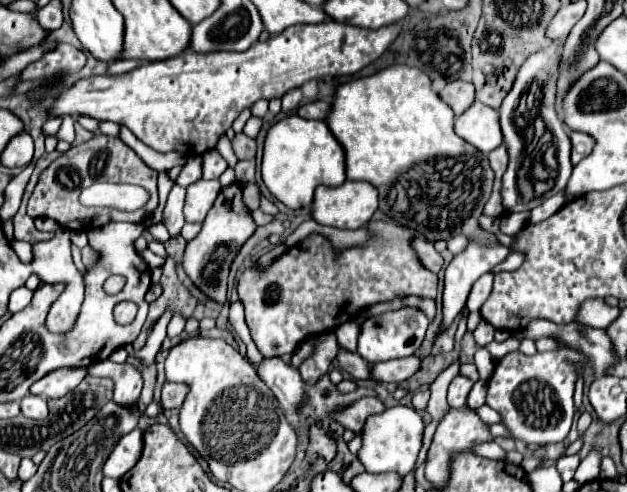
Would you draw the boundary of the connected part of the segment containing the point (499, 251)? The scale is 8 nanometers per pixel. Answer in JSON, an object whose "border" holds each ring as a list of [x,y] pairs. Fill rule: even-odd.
{"border":[[[468,240],[464,252],[456,254],[446,268],[444,278],[444,328],[460,314],[470,294],[472,284],[496,264],[508,256],[508,248],[502,244],[482,244],[478,240]]]}

